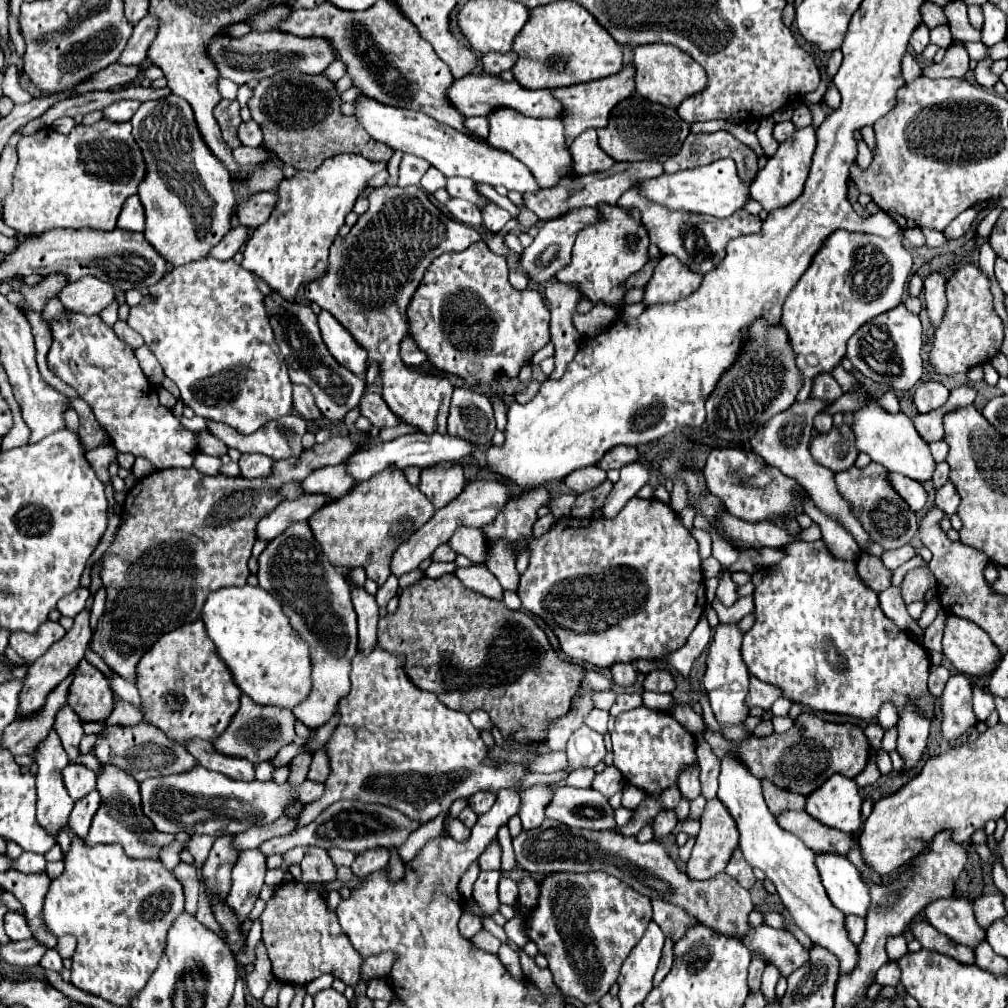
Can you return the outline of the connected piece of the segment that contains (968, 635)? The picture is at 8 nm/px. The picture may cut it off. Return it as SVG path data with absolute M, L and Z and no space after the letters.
M947 613L945 619L943 655L957 667L957 671L971 677L991 675L999 657L993 641L989 641L989 635L981 627L953 613Z

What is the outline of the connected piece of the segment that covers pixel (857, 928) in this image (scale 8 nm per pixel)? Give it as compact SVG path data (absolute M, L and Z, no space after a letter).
M847 915L845 917L845 929L849 933L849 939L859 945L861 943L861 937L865 933L865 921L861 917L855 917L855 915Z

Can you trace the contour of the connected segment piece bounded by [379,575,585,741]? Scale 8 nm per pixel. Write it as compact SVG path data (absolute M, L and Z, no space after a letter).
M443 575L439 579L423 577L403 587L399 597L397 611L379 619L379 645L389 653L405 657L405 675L419 689L435 693L441 703L455 711L487 711L501 735L513 741L537 741L537 737L545 737L549 721L569 711L585 669L559 659L545 633L527 613L511 611L501 601L463 587L455 575Z

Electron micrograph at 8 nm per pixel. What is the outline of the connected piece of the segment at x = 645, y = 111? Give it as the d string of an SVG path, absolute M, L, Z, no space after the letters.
M627 99L619 103L609 117L609 125L597 131L599 147L615 161L659 161L665 163L677 155L685 137L689 135L689 123L685 123L675 109L647 103L643 99Z

